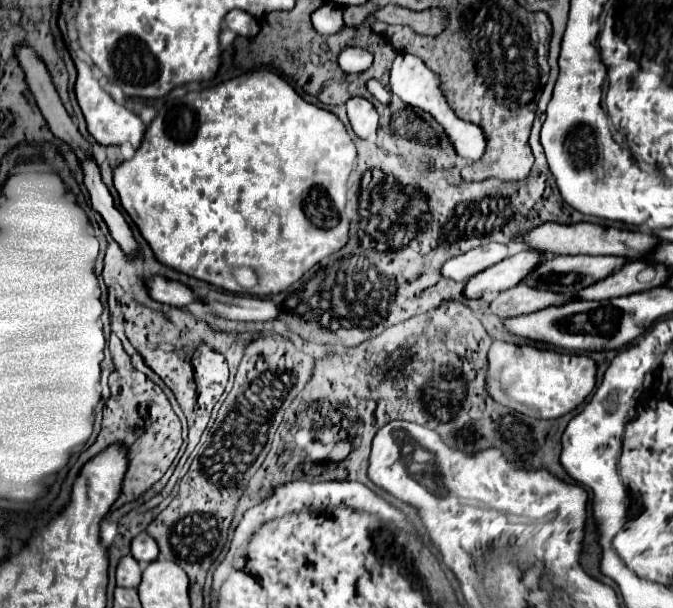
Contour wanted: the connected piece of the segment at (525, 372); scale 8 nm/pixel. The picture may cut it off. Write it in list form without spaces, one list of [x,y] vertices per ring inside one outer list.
[[[493,341],[489,353],[487,353],[487,393],[499,403],[505,405],[517,413],[523,413],[527,417],[535,419],[557,419],[573,409],[577,409],[587,395],[595,387],[595,361],[587,355],[573,355],[573,353],[557,353],[557,351],[545,351],[535,349],[529,345],[513,345],[503,341]]]

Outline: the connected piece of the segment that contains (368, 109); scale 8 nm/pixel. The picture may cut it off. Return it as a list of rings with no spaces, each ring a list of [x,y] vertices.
[[[351,97],[347,101],[347,117],[355,135],[361,139],[371,137],[379,127],[379,115],[375,107],[363,97]]]

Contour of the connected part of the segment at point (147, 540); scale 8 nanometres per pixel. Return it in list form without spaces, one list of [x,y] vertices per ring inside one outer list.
[[[139,533],[133,541],[131,541],[131,555],[139,561],[139,563],[151,563],[157,559],[157,543],[155,539],[151,539],[147,533]]]

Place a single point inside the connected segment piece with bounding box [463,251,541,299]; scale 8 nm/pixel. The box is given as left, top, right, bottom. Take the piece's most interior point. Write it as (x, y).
(507, 273)

